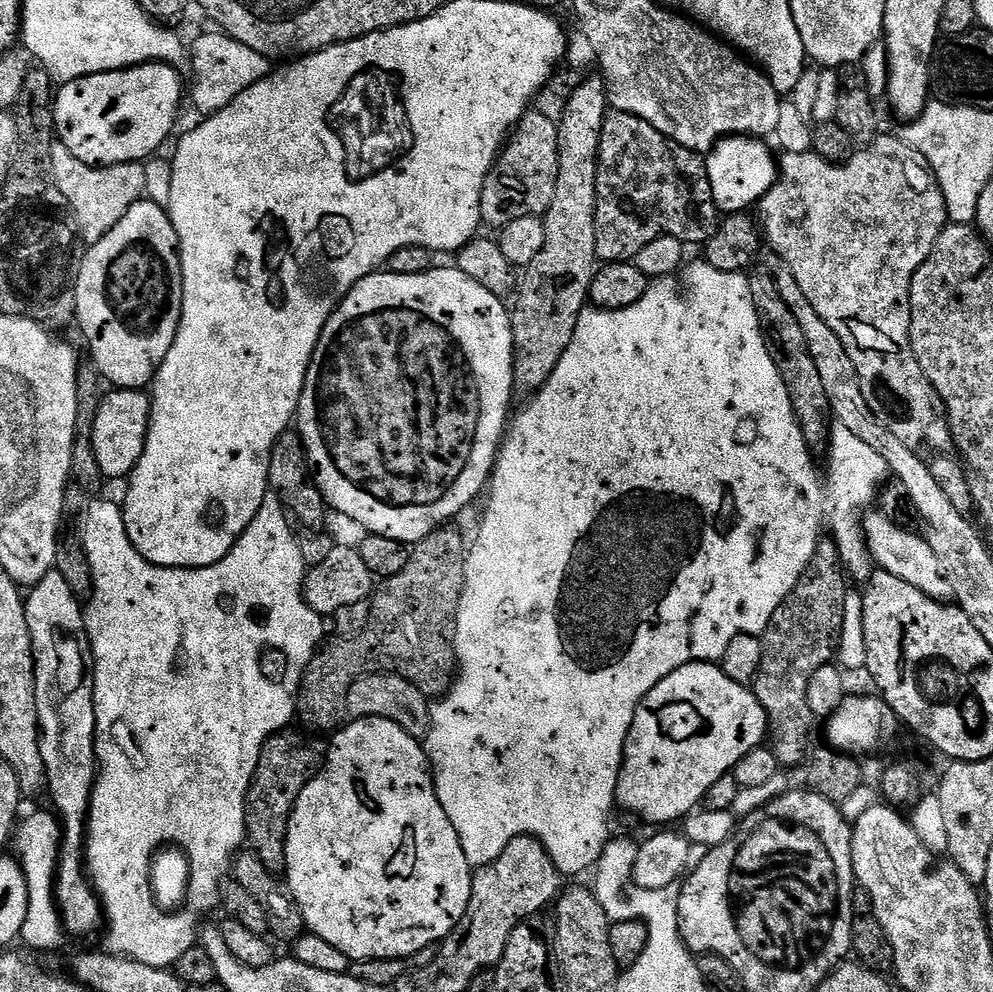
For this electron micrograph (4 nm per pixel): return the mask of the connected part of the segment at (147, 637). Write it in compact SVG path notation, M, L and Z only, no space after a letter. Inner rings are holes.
M274 494L265 496L262 506L258 510L258 514L254 518L254 522L250 522L250 526L246 526L246 530L238 538L238 542L234 542L234 546L226 554L226 558L222 558L217 564L211 564L205 568L163 568L162 566L154 566L150 562L146 562L146 558L142 558L142 554L138 554L138 550L134 550L134 546L130 542L130 538L126 534L126 526L124 525L124 514L119 503L116 504L112 500L96 500L100 498L89 499L88 507L84 514L84 527L82 529L82 539L84 542L84 549L88 555L90 562L90 570L92 571L92 591L90 599L87 601L86 611L84 613L84 621L88 627L88 637L92 639L92 677L94 678L94 714L96 715L96 758L98 767L96 769L96 784L92 788L92 805L88 811L88 822L86 825L86 871L92 881L92 887L97 896L100 897L100 903L104 910L106 917L106 932L108 928L108 937L105 938L103 947L113 954L130 954L131 959L142 962L151 968L163 968L165 970L171 969L177 962L178 958L182 958L182 954L186 954L186 950L197 947L198 944L198 927L196 928L196 916L192 912L163 912L159 908L158 896L148 896L148 882L144 874L144 863L147 855L155 850L156 843L169 844L170 842L179 842L184 844L184 850L187 851L190 858L189 870L186 873L186 880L188 879L188 904L196 912L208 912L212 907L219 905L222 900L222 889L225 887L226 881L229 879L232 862L234 857L245 847L246 837L248 831L246 830L246 798L248 791L252 785L252 779L258 767L258 758L262 754L264 744L275 736L277 732L283 732L289 727L288 724L297 715L296 711L296 696L300 693L300 683L304 677L306 666L312 660L312 656L316 649L320 647L322 641L325 639L324 624L326 624L325 617L320 616L311 606L304 600L304 578L306 575L306 565L302 558L302 550L298 550L298 542L296 541L296 534L292 530L292 520L287 508L284 507L283 502L280 501Z

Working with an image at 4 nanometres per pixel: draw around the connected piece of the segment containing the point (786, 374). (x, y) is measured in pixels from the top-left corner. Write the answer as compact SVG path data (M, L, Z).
M771 271L756 272L748 276L750 282L750 298L754 298L754 310L758 310L758 322L764 335L764 345L768 347L770 358L774 358L774 366L782 374L782 382L786 382L786 390L790 394L792 409L796 415L798 426L809 446L827 445L834 427L832 407L826 398L826 389L822 386L822 377L818 374L818 366L814 366L814 358L810 358L810 346L806 346L806 334L802 334L802 326L798 326L798 318L794 318L794 310L786 306L782 294L778 294L778 282L774 282Z

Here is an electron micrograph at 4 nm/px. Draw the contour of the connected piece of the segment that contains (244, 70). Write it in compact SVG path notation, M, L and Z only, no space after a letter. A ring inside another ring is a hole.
M212 30L216 32L204 32L197 38L193 44L190 44L190 64L192 60L192 88L190 84L190 96L192 92L192 104L200 111L200 114L211 114L222 110L226 106L230 106L230 102L234 102L234 98L238 98L238 94L242 94L242 90L246 90L250 86L254 86L254 82L258 82L262 78L266 78L273 71L273 61L267 60L262 54L258 54L258 50L250 50L250 46L242 46L242 42L238 42L233 36L227 36L222 30Z

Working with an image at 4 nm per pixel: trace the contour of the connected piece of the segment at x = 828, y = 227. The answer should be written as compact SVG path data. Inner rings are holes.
M881 134L872 141L871 144L861 147L852 159L845 164L831 164L821 158L816 152L803 152L802 154L783 153L778 160L778 175L776 185L765 194L759 202L758 224L762 229L762 236L768 239L768 244L777 252L779 259L794 274L798 286L802 286L802 294L806 294L810 306L818 310L818 318L842 338L842 346L846 346L846 354L850 354L850 362L854 362L854 370L860 379L860 389L870 406L870 410L879 418L880 424L884 427L885 432L894 434L905 446L913 450L920 450L925 444L932 450L948 450L953 447L952 431L948 425L948 415L944 409L942 398L938 390L922 374L922 366L914 358L914 350L910 346L910 286L918 266L926 262L930 250L934 250L934 242L938 242L938 234L950 222L948 216L949 197L942 194L940 184L936 181L936 176L932 173L932 167L926 162L926 158L914 146L910 146L899 135L887 136Z

